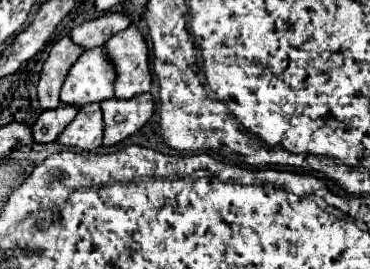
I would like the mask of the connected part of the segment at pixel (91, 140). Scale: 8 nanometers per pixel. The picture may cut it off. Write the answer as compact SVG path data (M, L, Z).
M90 103L80 107L74 121L60 133L58 141L68 147L92 151L102 145L102 137L104 137L104 119L100 103Z

